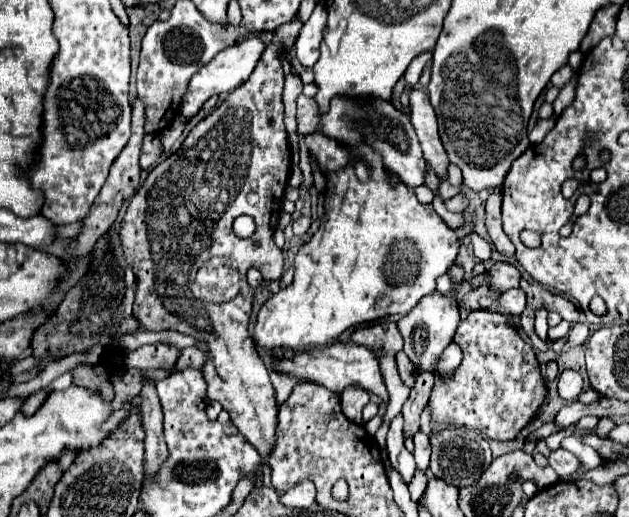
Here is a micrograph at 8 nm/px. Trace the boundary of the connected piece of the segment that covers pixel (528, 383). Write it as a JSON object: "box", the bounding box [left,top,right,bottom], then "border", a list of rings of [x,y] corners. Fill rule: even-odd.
{"box":[430,311,548,441],"border":[[[472,311],[466,319],[460,321],[454,343],[460,345],[464,359],[458,369],[448,379],[436,377],[434,389],[430,393],[430,419],[436,425],[450,427],[470,427],[496,441],[514,441],[522,429],[526,429],[538,411],[542,411],[548,399],[548,385],[542,377],[540,363],[530,343],[522,339],[518,329],[508,321],[506,315],[494,311]]]}

